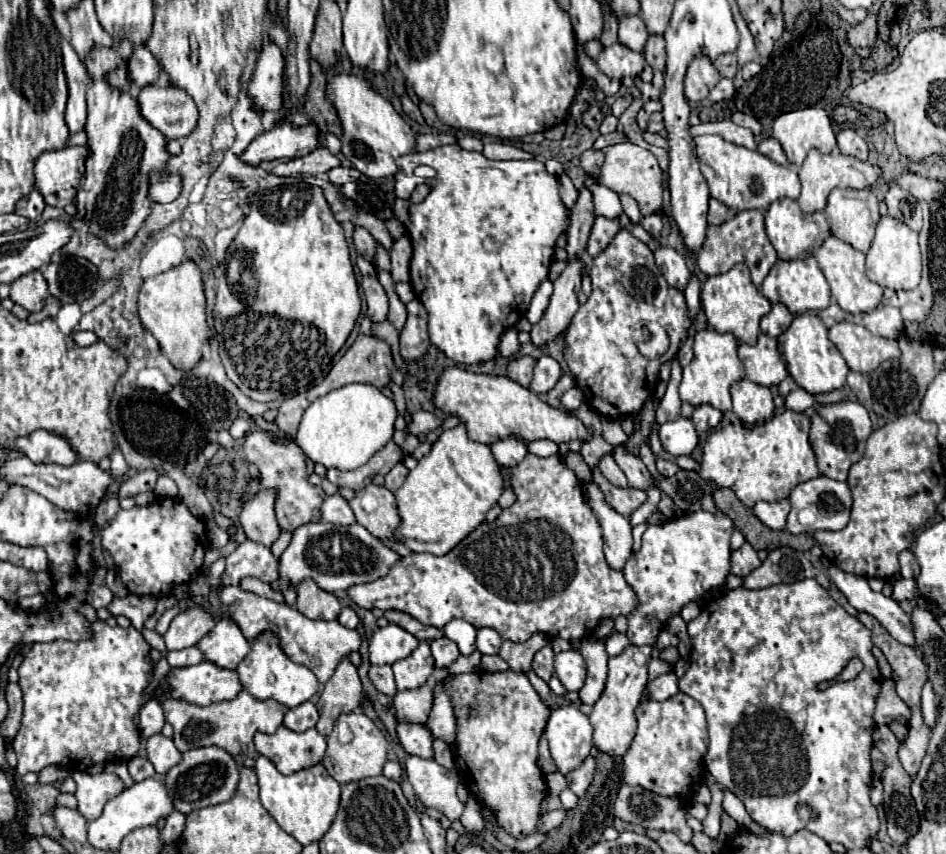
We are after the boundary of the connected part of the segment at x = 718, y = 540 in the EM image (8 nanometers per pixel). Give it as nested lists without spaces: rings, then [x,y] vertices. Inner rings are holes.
[[[694,511],[666,523],[648,525],[642,535],[642,549],[634,553],[624,577],[638,595],[638,607],[628,617],[628,637],[632,645],[654,645],[666,619],[690,601],[700,601],[714,587],[724,585],[730,573],[730,535],[734,523],[724,513]]]

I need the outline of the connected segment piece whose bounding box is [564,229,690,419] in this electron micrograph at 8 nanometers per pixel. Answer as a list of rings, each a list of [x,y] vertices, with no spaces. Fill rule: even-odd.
[[[620,229],[616,239],[596,255],[588,275],[592,279],[592,293],[588,301],[580,305],[566,331],[564,359],[576,385],[584,393],[584,401],[592,409],[612,419],[634,415],[654,393],[654,385],[660,381],[658,367],[676,355],[682,337],[690,331],[684,293],[668,287],[648,245],[638,241],[628,229]],[[644,271],[648,271],[648,283],[642,277]],[[652,321],[658,321],[670,337],[670,349],[654,361],[638,351],[634,337],[636,325]]]

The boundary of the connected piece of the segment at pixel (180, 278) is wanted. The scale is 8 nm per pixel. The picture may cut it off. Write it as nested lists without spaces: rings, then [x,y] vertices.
[[[184,261],[170,271],[144,279],[138,295],[138,315],[144,329],[160,343],[170,363],[180,371],[192,371],[202,359],[202,345],[212,339],[212,331],[206,323],[206,297],[198,265],[194,261]]]

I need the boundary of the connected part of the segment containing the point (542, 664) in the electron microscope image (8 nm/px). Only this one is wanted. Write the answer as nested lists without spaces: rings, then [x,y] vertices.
[[[550,645],[542,647],[532,661],[532,671],[542,677],[544,681],[550,681],[550,677],[554,675],[554,651]]]

